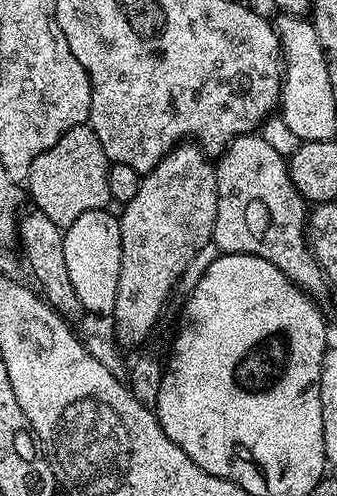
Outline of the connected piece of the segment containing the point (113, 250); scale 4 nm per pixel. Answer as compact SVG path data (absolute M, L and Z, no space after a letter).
M100 208L87 210L87 214L79 214L69 228L64 229L63 259L67 262L67 275L71 277L71 286L75 286L75 294L79 294L79 302L86 313L94 312L97 316L112 317L115 310L116 287L119 286L120 274L120 222L112 211Z

